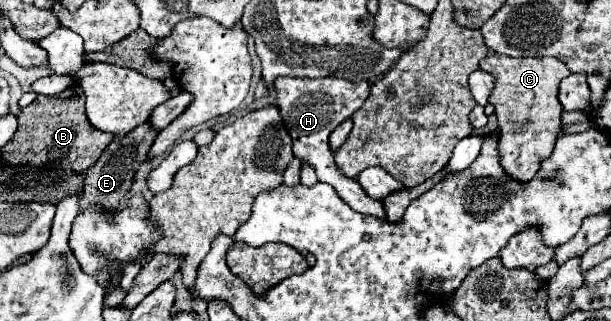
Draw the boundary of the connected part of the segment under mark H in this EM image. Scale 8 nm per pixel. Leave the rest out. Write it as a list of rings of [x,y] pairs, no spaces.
[[[281,76],[273,82],[273,90],[277,94],[275,106],[279,108],[281,116],[283,116],[283,124],[289,132],[289,136],[293,138],[293,154],[295,158],[299,158],[301,162],[307,162],[315,168],[319,182],[325,182],[329,186],[335,188],[335,192],[359,214],[369,214],[369,216],[377,216],[377,218],[385,218],[385,210],[383,204],[379,200],[369,198],[361,186],[357,184],[357,180],[345,178],[333,158],[333,152],[329,148],[329,134],[347,118],[353,116],[355,110],[359,110],[363,106],[363,102],[369,96],[369,82],[361,80],[361,82],[351,82],[351,80],[343,80],[343,78],[289,78],[289,76]]]

